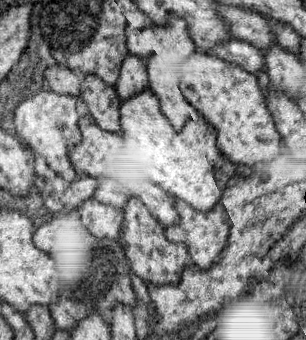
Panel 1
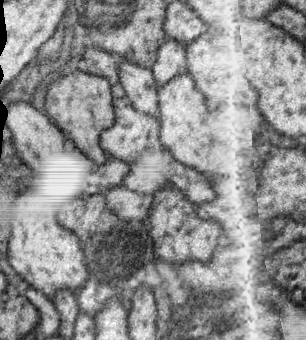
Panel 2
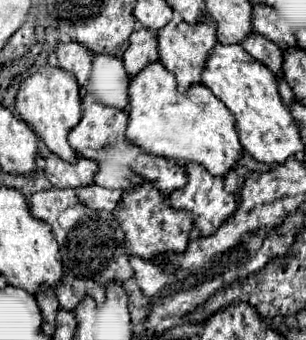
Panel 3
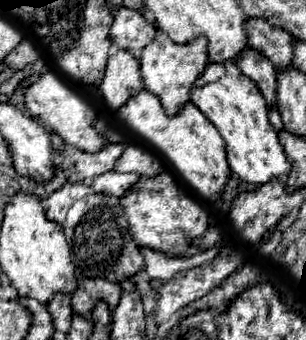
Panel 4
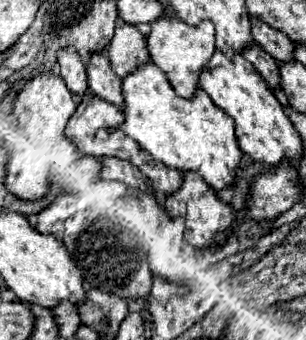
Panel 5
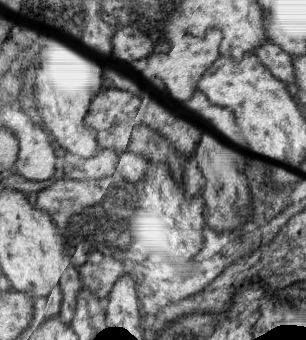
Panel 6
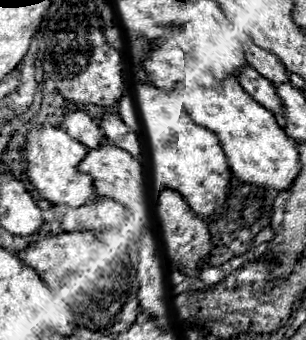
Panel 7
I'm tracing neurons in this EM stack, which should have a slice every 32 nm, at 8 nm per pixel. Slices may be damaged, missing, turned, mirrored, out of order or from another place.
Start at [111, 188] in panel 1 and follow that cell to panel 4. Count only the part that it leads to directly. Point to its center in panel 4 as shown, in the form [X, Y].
[134, 158]

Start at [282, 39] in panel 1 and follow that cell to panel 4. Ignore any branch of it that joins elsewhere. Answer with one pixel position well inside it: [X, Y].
[304, 56]

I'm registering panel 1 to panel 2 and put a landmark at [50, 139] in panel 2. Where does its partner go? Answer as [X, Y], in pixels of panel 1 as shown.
[25, 165]

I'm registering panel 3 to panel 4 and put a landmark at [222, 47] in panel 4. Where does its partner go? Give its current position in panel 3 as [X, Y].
[232, 34]

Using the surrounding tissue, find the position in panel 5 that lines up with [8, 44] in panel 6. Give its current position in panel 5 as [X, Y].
[7, 68]

